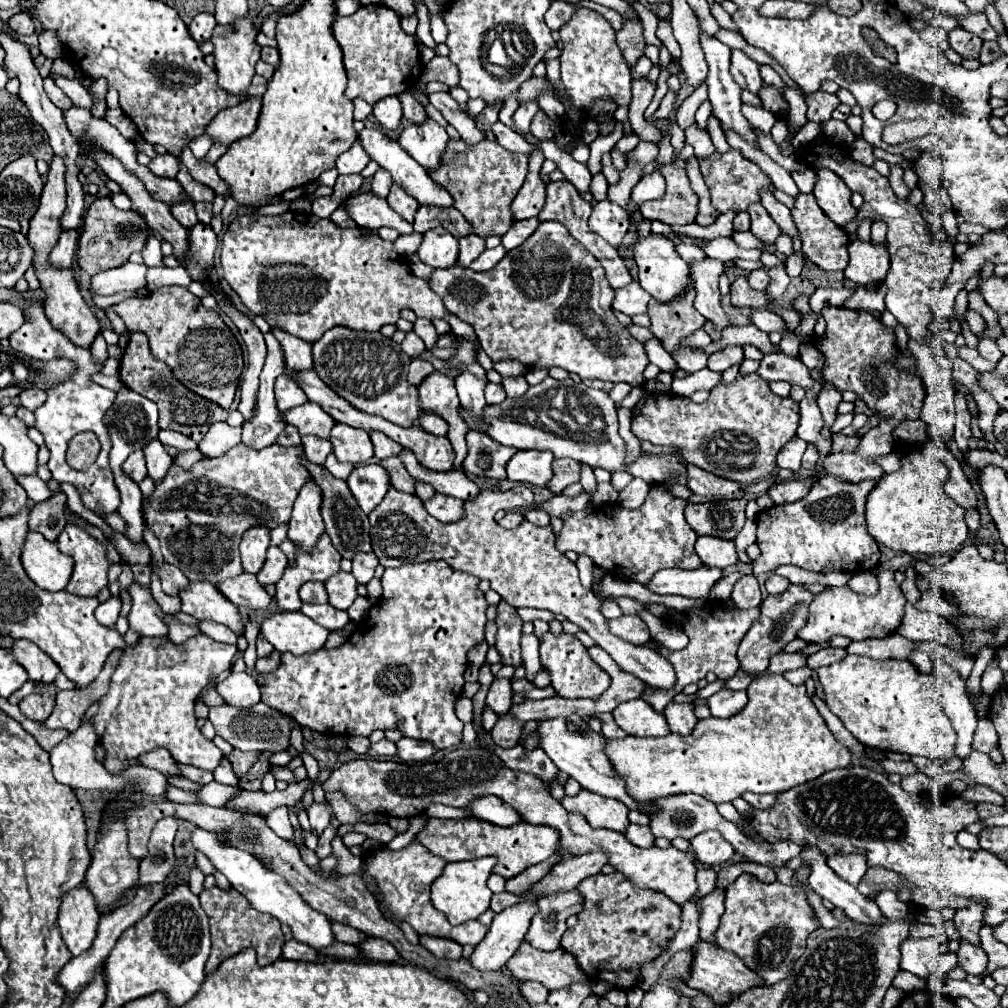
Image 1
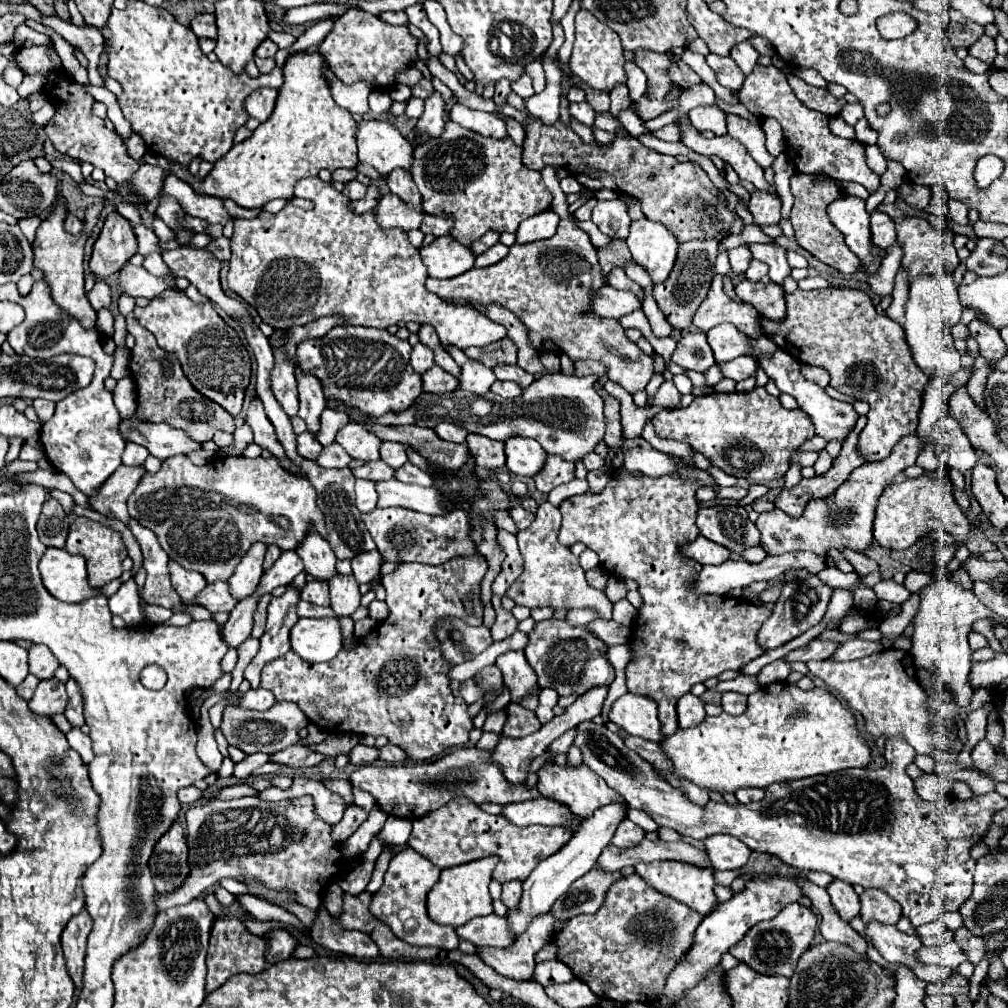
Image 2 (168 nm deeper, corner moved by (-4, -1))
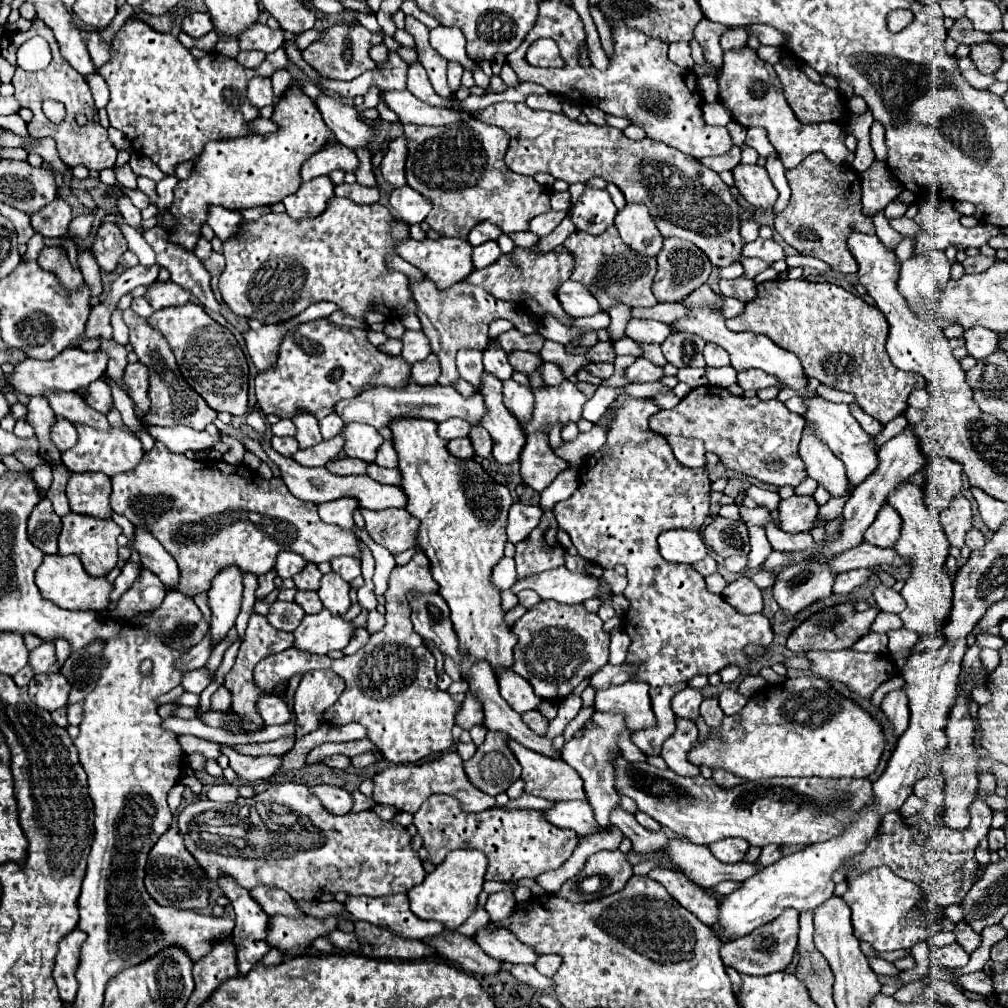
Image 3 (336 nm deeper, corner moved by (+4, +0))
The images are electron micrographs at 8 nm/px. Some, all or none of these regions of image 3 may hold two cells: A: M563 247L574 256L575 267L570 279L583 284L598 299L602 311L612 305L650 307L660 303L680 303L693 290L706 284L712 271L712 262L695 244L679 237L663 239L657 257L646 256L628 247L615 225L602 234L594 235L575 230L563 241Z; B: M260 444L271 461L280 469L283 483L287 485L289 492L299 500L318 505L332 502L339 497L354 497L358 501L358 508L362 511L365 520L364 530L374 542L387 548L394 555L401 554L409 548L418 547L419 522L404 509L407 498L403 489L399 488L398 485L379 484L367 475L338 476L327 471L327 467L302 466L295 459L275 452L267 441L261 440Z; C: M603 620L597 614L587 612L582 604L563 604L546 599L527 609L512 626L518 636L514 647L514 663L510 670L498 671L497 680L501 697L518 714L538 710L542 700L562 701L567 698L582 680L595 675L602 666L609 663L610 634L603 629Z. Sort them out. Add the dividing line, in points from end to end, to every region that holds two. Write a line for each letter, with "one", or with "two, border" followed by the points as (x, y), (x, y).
A: two, border (656, 257), (657, 265), (652, 279), (651, 291), (657, 300)
B: two, border (403, 508), (391, 506), (377, 510), (365, 508), (361, 510)
C: two, border (511, 669), (520, 675), (542, 699)

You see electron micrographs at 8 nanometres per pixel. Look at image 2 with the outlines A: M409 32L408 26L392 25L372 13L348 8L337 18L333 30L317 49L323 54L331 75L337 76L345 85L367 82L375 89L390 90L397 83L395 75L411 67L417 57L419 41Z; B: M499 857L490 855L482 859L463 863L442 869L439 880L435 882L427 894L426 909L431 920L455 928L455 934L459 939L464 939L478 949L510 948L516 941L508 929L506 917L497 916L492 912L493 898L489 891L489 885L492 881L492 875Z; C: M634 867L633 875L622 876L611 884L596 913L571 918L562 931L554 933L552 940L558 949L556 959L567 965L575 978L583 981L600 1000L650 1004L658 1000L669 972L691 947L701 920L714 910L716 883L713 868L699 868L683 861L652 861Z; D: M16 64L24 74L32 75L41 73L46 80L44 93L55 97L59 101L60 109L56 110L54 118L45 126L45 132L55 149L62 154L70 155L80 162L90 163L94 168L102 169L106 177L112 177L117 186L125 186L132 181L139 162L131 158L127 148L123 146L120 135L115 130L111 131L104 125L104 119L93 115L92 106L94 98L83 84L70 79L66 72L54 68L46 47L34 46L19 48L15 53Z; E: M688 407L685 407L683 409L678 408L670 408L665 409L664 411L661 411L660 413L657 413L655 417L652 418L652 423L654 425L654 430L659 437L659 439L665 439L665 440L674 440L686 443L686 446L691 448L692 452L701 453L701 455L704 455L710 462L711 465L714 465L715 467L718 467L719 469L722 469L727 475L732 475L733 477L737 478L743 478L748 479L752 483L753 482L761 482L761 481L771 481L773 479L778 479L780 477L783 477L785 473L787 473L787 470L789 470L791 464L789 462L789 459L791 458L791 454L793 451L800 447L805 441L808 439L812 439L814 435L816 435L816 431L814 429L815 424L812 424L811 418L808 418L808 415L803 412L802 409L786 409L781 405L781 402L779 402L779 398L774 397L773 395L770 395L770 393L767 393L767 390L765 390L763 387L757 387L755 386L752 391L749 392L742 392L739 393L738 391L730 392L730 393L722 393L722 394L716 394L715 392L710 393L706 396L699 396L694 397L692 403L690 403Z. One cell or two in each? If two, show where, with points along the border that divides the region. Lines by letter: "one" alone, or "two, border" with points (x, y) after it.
A: one
B: two, border (491, 911), (489, 914), (471, 918), (455, 928)
C: two, border (635, 872), (648, 884), (666, 896), (679, 900), (703, 916)
D: one
E: one

